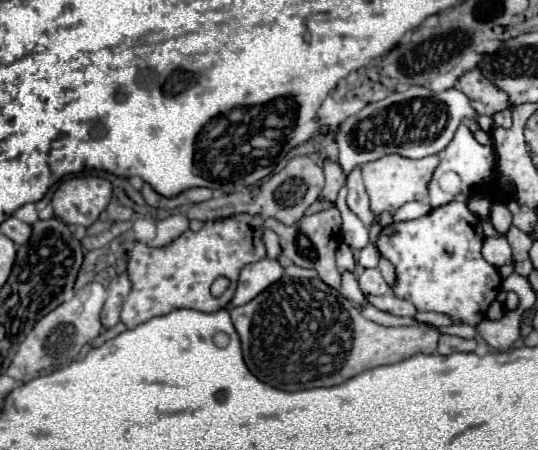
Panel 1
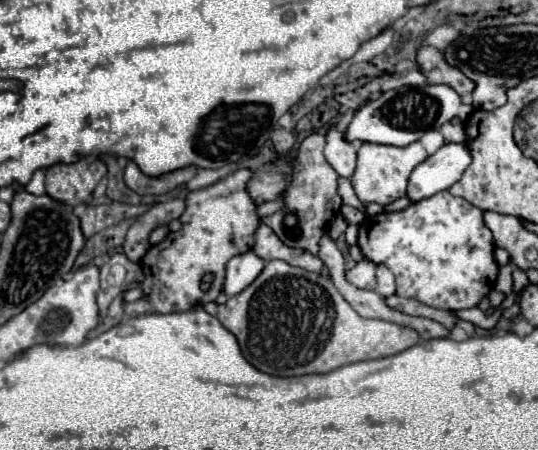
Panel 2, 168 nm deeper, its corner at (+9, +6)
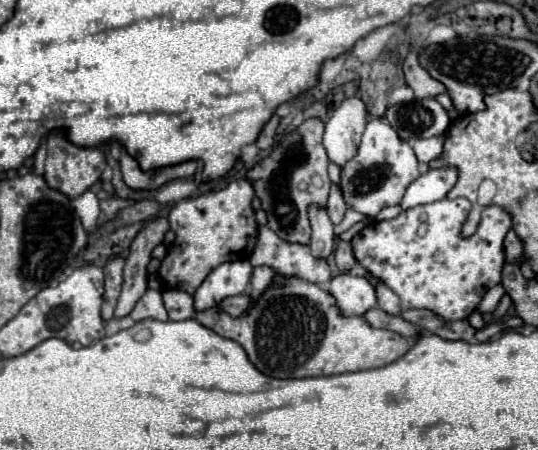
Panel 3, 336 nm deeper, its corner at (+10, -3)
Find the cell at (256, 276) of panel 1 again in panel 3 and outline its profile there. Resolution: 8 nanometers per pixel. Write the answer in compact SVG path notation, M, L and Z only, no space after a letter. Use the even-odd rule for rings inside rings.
M230 261L216 267L204 279L204 283L194 295L196 309L204 311L220 305L226 297L242 295L250 285L250 277L252 277L250 261Z

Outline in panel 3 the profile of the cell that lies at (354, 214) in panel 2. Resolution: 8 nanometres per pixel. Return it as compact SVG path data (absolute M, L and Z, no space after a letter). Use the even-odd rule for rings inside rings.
M334 183L331 184L326 211L328 211L328 217L334 225L338 225L342 221L344 211L346 211L346 201L342 197L340 187Z

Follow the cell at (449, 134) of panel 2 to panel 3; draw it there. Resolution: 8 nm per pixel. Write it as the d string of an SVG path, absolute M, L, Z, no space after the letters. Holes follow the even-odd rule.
M444 135L430 137L430 139L418 139L414 143L414 153L416 153L418 161L420 163L430 163L434 159L440 159L442 151L444 151L444 141L446 141Z

